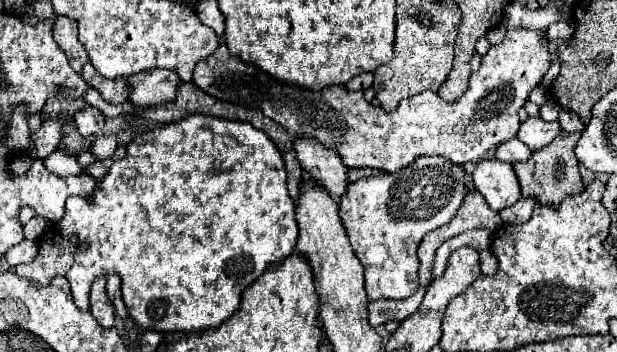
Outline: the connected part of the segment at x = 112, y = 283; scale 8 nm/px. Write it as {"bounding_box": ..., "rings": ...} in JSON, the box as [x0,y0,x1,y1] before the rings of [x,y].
{"bounding_box":[106,272,128,318],"rings":[[[110,272],[106,276],[106,292],[108,292],[108,298],[112,300],[112,304],[116,308],[116,314],[126,318],[128,312],[126,312],[126,306],[122,302],[122,296],[120,296],[120,276],[116,272]]]}

